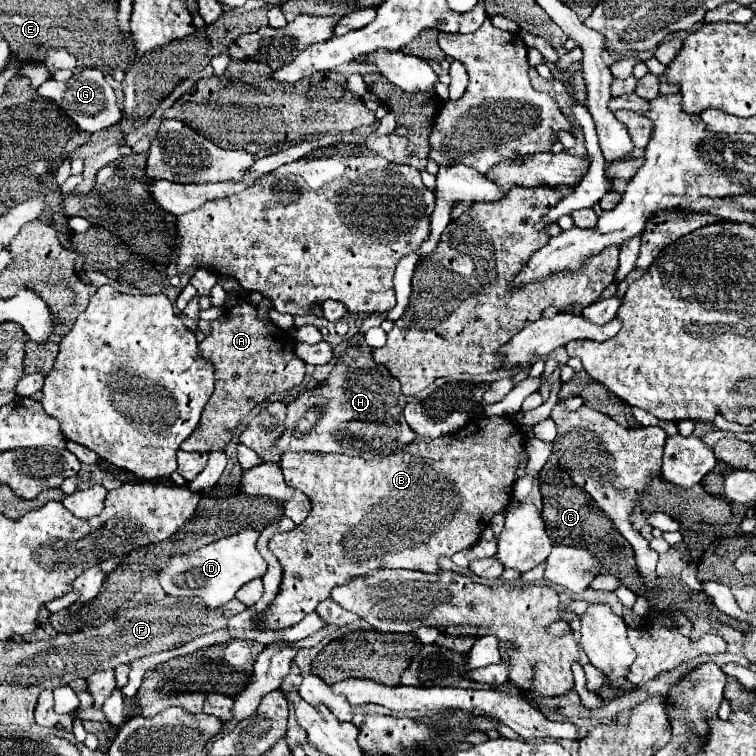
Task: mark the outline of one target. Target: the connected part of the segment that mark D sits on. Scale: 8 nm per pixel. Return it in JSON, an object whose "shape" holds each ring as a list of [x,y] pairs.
{"shape":[[[246,529],[231,535],[231,537],[209,543],[209,545],[197,549],[197,551],[187,553],[187,555],[173,555],[169,561],[159,563],[159,567],[161,567],[161,571],[159,571],[161,587],[167,591],[167,595],[175,595],[175,597],[201,597],[209,607],[219,607],[219,605],[231,601],[235,597],[235,593],[245,583],[249,583],[253,579],[261,579],[267,573],[267,563],[257,549],[257,537],[259,537],[259,532]]]}

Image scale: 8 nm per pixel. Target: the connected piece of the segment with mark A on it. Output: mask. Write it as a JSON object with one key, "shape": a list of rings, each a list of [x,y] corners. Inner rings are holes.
{"shape":[[[251,293],[249,299],[227,311],[227,321],[213,321],[211,333],[199,343],[199,351],[215,365],[215,391],[209,397],[197,429],[181,443],[183,451],[225,449],[239,421],[273,393],[297,387],[305,377],[305,363],[295,355],[295,339],[267,317],[271,301]]]}

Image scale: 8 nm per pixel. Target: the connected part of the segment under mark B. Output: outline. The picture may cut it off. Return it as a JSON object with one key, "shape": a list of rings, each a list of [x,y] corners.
{"shape":[[[479,415],[477,419],[473,419],[469,425],[465,425],[461,431],[449,433],[449,435],[441,435],[437,439],[425,437],[415,433],[417,441],[407,443],[403,449],[397,449],[391,455],[383,455],[377,459],[363,459],[363,457],[347,457],[341,453],[285,453],[283,461],[281,461],[281,469],[285,475],[287,485],[303,491],[311,503],[313,503],[313,511],[311,517],[307,517],[301,525],[297,525],[295,529],[287,531],[287,533],[279,533],[271,539],[269,547],[271,551],[277,555],[279,563],[283,565],[283,583],[279,587],[279,595],[275,599],[275,603],[271,603],[271,607],[263,613],[263,623],[271,629],[287,629],[295,623],[299,623],[305,615],[313,613],[317,609],[317,605],[329,597],[331,589],[339,583],[345,583],[345,579],[353,579],[353,577],[361,577],[361,575],[369,575],[373,569],[381,569],[381,567],[389,567],[389,569],[419,569],[419,571],[427,571],[427,573],[435,573],[439,571],[439,559],[441,557],[453,557],[457,551],[463,551],[467,547],[473,547],[483,531],[485,523],[491,523],[495,513],[505,511],[505,507],[513,501],[513,483],[515,483],[515,473],[521,461],[527,461],[527,449],[525,449],[525,435],[521,433],[519,425],[511,421],[509,415]]]}

